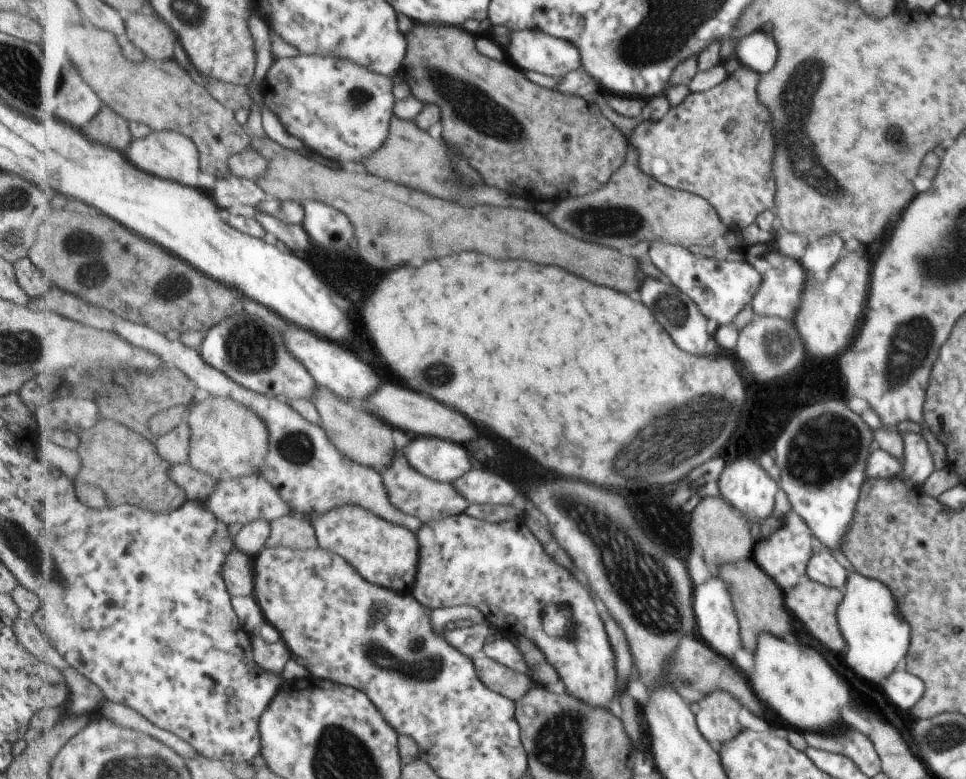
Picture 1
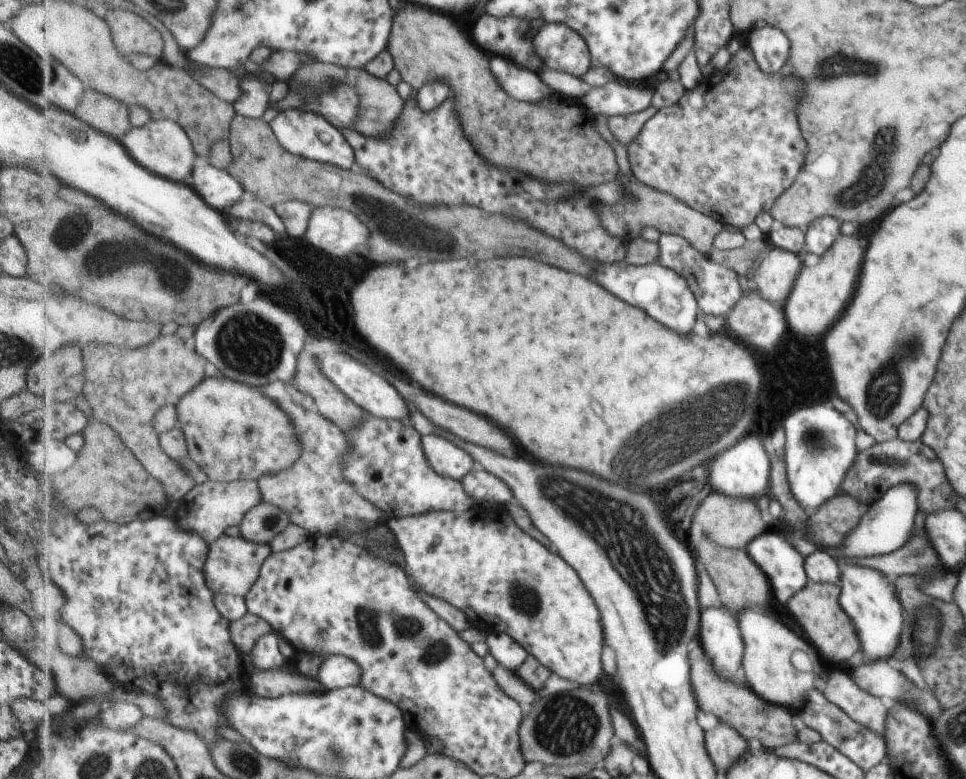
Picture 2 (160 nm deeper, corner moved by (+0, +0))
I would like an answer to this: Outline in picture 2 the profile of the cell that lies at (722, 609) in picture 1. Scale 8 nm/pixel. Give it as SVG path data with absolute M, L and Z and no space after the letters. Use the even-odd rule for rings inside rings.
M722 606L702 611L700 634L707 659L713 666L713 674L725 682L731 682L737 678L737 672L742 666L739 662L743 644L735 618L727 612Z

